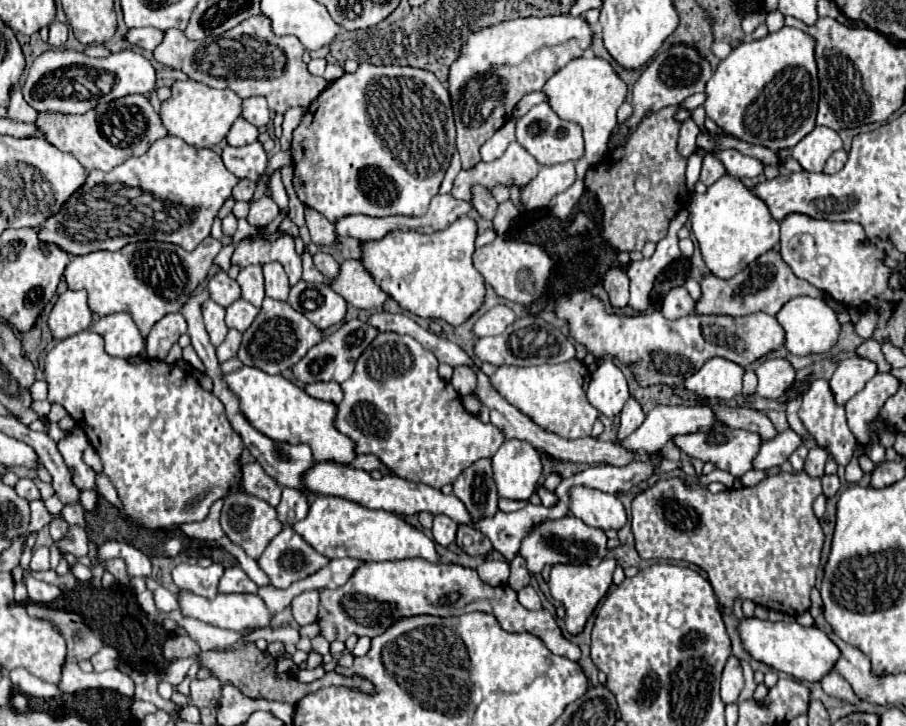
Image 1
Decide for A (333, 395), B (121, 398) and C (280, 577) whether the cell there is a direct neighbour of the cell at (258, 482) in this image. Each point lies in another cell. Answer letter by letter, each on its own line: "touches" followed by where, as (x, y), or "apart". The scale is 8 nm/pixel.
A: apart
B: touches (240, 471)
C: apart

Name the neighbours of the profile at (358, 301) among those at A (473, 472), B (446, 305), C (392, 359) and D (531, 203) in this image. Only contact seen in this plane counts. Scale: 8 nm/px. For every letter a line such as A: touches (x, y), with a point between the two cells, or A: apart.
A: apart
B: touches (373, 278)
C: apart
D: apart

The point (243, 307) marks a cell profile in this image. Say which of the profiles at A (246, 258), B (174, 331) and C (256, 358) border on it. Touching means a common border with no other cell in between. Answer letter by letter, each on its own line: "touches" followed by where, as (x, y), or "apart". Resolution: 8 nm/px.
A: apart
B: apart
C: touches (253, 320)

